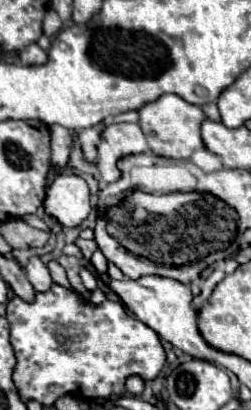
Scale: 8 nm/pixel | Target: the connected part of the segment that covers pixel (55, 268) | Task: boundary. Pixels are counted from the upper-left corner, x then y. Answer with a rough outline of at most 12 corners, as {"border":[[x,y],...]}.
{"border":[[49,262],[49,272],[55,284],[73,290],[63,266]]}

